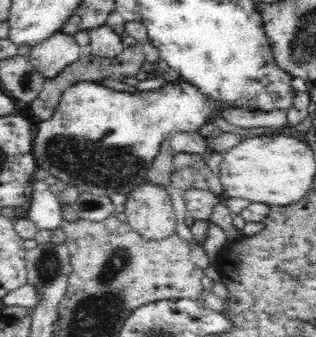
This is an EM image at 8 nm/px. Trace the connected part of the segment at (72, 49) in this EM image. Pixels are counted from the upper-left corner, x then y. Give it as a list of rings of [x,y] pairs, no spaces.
[[[55,32],[47,40],[39,42],[30,51],[29,61],[45,77],[45,80],[59,74],[68,64],[84,53],[73,35]]]

